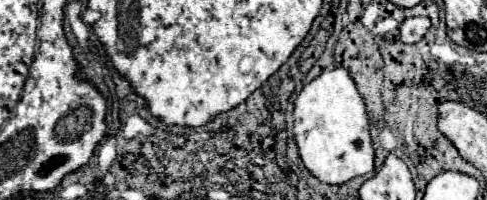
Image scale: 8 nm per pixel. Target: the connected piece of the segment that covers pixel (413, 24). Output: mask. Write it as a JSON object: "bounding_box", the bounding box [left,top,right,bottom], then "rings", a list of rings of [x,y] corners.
{"bounding_box":[399,17,431,45],"rings":[[[409,17],[409,19],[405,19],[405,21],[399,25],[401,41],[413,45],[413,43],[421,41],[421,39],[427,35],[429,29],[431,29],[429,17]]]}

